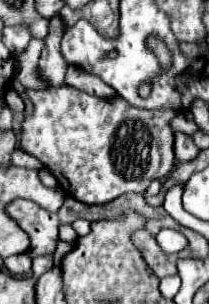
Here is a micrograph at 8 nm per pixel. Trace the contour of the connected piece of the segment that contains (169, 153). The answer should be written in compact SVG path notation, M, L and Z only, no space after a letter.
M48 87L44 91L26 89L34 105L34 115L24 117L20 145L38 157L58 179L58 187L86 205L104 205L124 193L144 193L154 179L164 179L174 167L174 133L170 129L172 111L146 111L128 105L122 97L96 97L74 87Z

